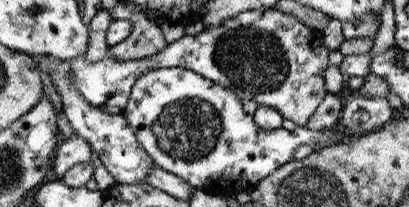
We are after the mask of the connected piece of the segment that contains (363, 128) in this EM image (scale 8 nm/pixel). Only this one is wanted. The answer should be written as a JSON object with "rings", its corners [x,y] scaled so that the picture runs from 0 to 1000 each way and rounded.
{"rings":[[[875,459],[844,507],[826,609],[846,618],[856,652],[890,657],[961,575],[961,541],[941,469]]]}

